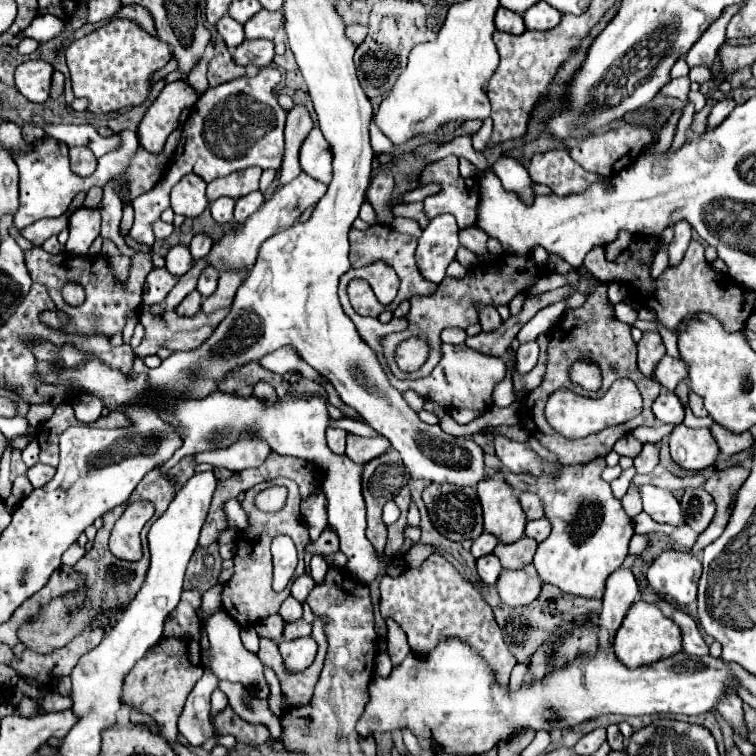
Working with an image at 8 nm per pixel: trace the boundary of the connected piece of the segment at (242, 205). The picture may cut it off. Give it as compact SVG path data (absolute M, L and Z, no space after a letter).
M251 192L243 198L237 200L237 206L235 206L235 222L243 222L247 220L247 216L251 216L251 212L259 210L259 206L263 204L263 194L261 192Z

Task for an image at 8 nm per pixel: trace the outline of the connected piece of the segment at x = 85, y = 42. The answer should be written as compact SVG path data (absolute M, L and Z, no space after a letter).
M113 20L99 30L87 34L75 40L67 48L67 66L71 72L71 82L73 82L73 92L77 98L89 98L89 112L95 114L109 114L117 112L121 108L133 108L139 106L147 100L147 90L149 90L149 78L155 70L163 68L171 60L171 52L167 42L155 40L155 36L143 32L135 22L131 20Z

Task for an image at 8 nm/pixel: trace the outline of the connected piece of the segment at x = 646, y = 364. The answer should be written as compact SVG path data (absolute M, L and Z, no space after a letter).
M645 332L637 348L639 348L639 370L647 378L653 378L655 364L665 356L665 344L661 336L657 332Z

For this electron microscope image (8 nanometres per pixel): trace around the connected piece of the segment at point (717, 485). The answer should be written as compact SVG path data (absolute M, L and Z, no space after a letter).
M731 466L731 468L709 474L709 480L705 482L703 488L713 496L713 500L717 504L717 512L705 532L699 534L695 546L691 548L691 554L695 554L695 556L701 554L701 550L707 544L711 544L713 540L717 540L721 536L721 532L725 530L725 526L729 522L735 494L747 476L749 476L749 468L745 468L745 466Z

